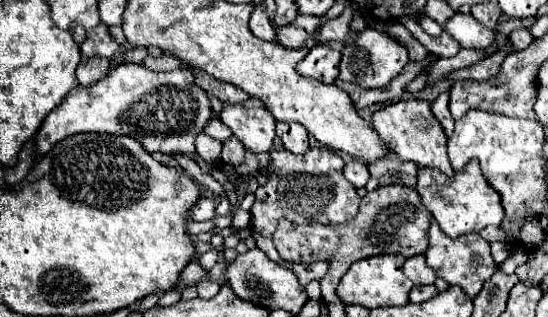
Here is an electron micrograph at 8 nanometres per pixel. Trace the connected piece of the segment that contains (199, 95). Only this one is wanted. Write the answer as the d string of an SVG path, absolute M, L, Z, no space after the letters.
M119 64L89 88L73 88L59 108L43 120L35 140L35 158L41 158L59 140L79 132L125 134L139 140L149 154L183 152L195 156L195 136L211 120L211 104L205 90L195 86L187 68L173 72L153 72L141 64Z

